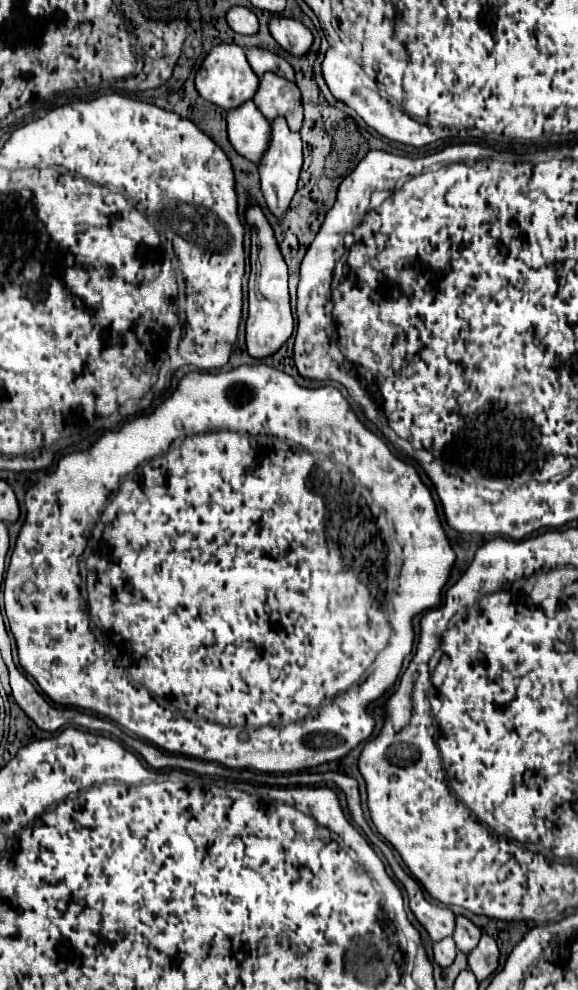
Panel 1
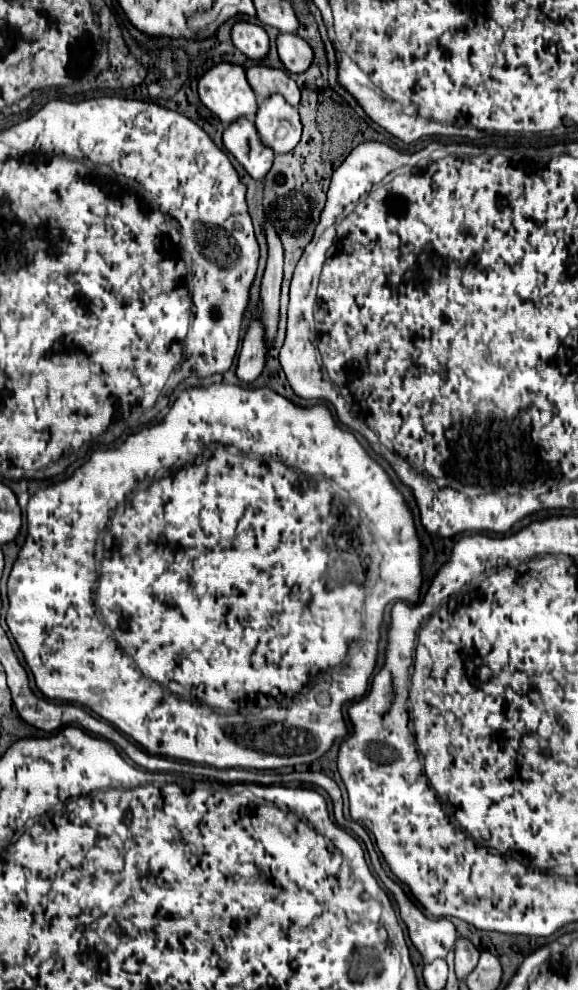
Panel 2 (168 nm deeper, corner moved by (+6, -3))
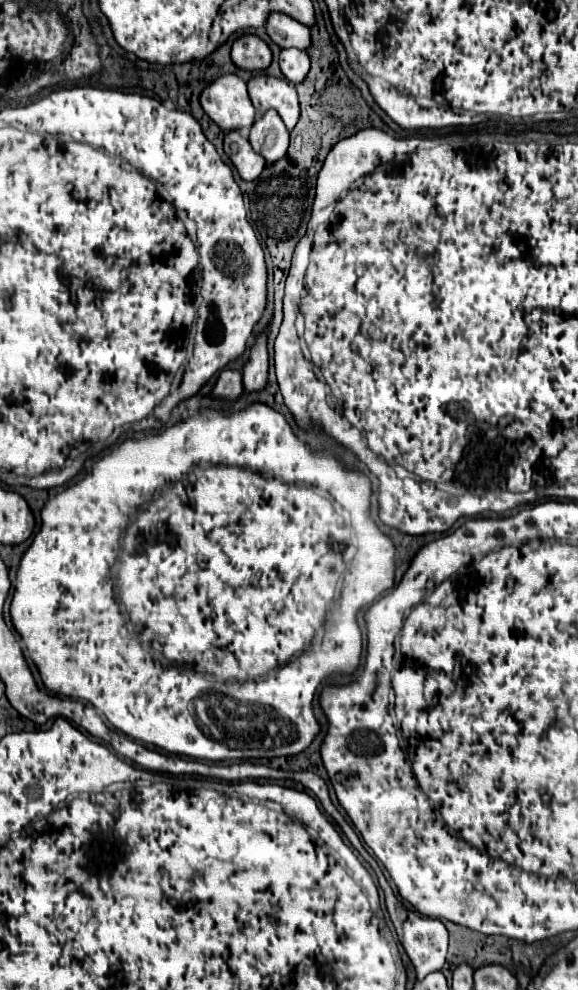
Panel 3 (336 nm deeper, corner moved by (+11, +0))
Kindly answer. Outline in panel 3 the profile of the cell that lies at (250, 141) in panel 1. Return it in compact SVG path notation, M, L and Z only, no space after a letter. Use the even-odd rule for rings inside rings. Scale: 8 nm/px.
M240 131L226 133L226 137L224 137L224 153L230 157L232 165L240 173L242 181L254 181L262 173L262 169L266 165L266 161L258 153L254 153L248 139L242 137Z

